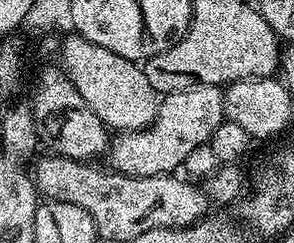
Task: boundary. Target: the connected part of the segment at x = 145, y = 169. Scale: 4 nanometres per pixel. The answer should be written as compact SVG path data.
M195 87L191 91L169 91L159 99L159 108L150 127L121 131L110 140L110 170L120 175L153 177L169 175L182 168L185 157L211 142L217 125L223 123L223 91L217 87Z

